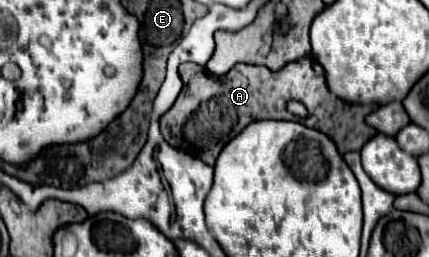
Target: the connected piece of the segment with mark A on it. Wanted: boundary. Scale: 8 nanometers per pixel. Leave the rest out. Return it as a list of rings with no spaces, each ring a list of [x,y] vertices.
[[[312,54],[294,60],[292,64],[286,64],[276,72],[268,70],[266,66],[238,64],[226,74],[226,78],[216,80],[212,80],[212,74],[206,72],[204,66],[188,62],[180,64],[180,76],[184,88],[174,106],[160,118],[160,130],[170,146],[184,152],[198,152],[198,148],[222,150],[230,142],[226,140],[226,136],[238,136],[250,122],[256,120],[292,120],[292,114],[286,112],[288,100],[298,100],[308,108],[310,116],[300,122],[330,136],[336,142],[340,154],[360,150],[372,136],[376,136],[376,130],[364,122],[370,108],[348,104],[336,98],[328,90],[324,70]]]

